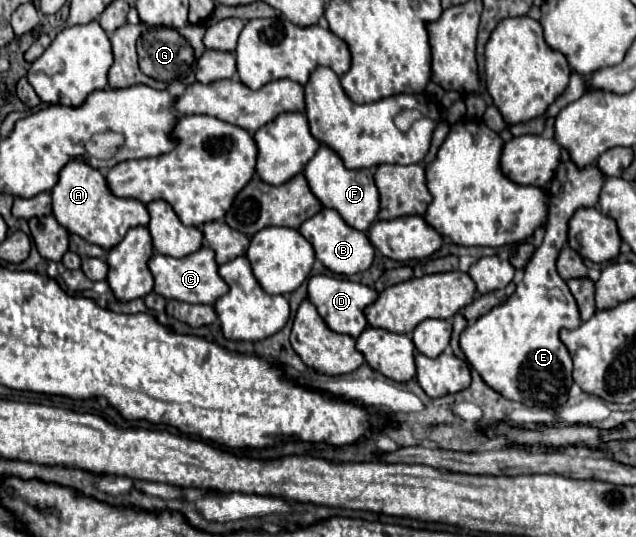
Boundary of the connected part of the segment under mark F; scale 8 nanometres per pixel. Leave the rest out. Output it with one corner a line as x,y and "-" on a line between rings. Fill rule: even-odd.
321,145
319,151
315,153
315,157
305,167
303,175
307,177
313,195
323,203
323,207
339,211
339,215
343,217
343,221
349,227
353,227
357,231
367,231
377,221
377,215
379,215
379,191
377,191
371,169
351,171
351,169
347,169
343,165
341,157
333,149
329,149
327,145

